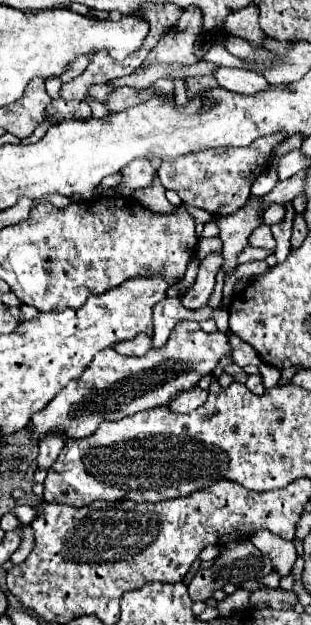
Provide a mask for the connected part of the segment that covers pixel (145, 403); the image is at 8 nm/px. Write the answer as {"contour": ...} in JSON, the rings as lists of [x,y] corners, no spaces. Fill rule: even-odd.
{"contour":[[[183,320],[173,328],[169,344],[151,348],[145,356],[123,356],[113,348],[99,352],[79,380],[69,382],[35,418],[31,418],[31,438],[41,442],[47,434],[63,430],[67,438],[87,438],[101,422],[121,420],[125,416],[157,408],[191,390],[205,374],[211,374],[221,356],[229,354],[227,334],[205,334],[199,322]]]}

